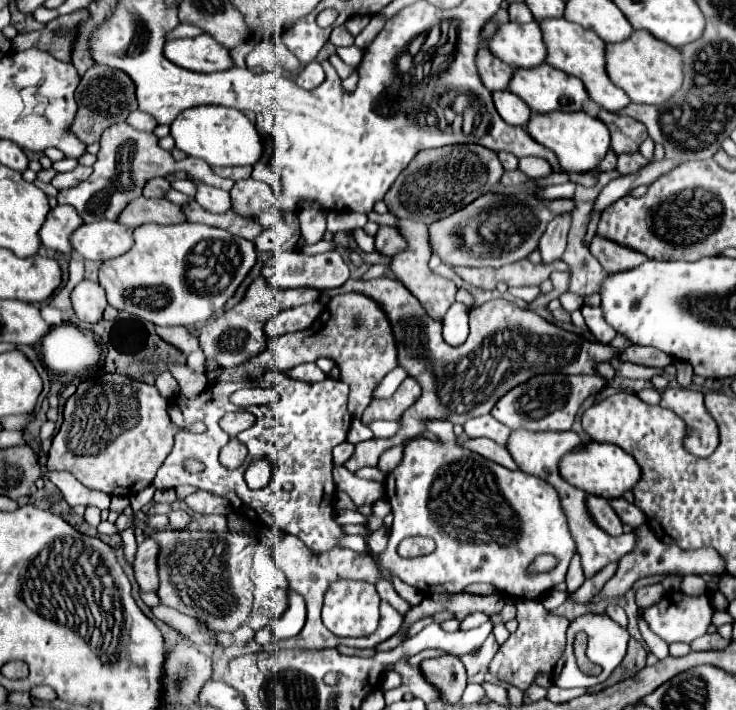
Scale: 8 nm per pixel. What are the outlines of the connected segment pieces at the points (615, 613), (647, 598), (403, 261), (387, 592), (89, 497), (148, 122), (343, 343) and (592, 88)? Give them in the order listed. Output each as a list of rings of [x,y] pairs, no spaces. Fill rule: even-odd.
[[[611,603],[611,605],[607,607],[607,615],[609,615],[613,621],[617,621],[621,627],[627,627],[627,615],[625,615],[625,611],[623,611],[619,605]]]
[[[655,583],[647,585],[647,587],[641,587],[641,589],[635,593],[635,597],[637,597],[637,605],[639,605],[641,609],[645,609],[645,607],[651,607],[659,603],[665,594],[666,591],[661,583]]]
[[[399,219],[399,231],[401,231],[403,237],[407,237],[409,247],[403,253],[397,253],[391,259],[391,271],[419,299],[419,303],[427,311],[427,315],[433,317],[433,319],[437,319],[437,321],[441,321],[445,317],[447,309],[455,301],[457,287],[455,287],[455,283],[451,279],[435,275],[427,267],[427,261],[431,257],[431,245],[429,245],[429,229],[427,229],[425,223],[419,223],[419,221],[413,221],[413,219]]]
[[[387,577],[381,579],[375,587],[377,587],[377,593],[379,593],[381,601],[387,601],[391,607],[395,607],[397,611],[401,611],[403,615],[411,609],[411,605],[409,605],[407,601],[403,601],[403,599],[397,595],[397,591],[393,589],[393,583],[391,583]]]
[[[47,471],[47,477],[63,491],[65,501],[71,507],[75,507],[75,505],[83,505],[83,507],[95,505],[100,510],[109,507],[111,497],[107,493],[101,493],[101,491],[93,491],[93,489],[83,487],[71,473],[53,473],[53,471]]]
[[[133,111],[129,117],[127,117],[127,123],[133,125],[135,129],[141,129],[141,131],[153,131],[157,127],[155,119],[151,119],[151,115],[143,113],[143,111]]]
[[[345,293],[337,295],[329,301],[325,311],[313,321],[311,327],[295,333],[285,333],[275,339],[269,339],[269,345],[255,359],[247,359],[239,367],[217,369],[207,373],[207,383],[227,383],[227,381],[255,381],[269,369],[289,371],[297,365],[317,361],[319,357],[333,359],[341,369],[341,381],[351,387],[349,393],[349,411],[353,419],[361,419],[363,411],[373,399],[373,391],[383,381],[383,377],[397,367],[397,347],[393,339],[393,331],[385,311],[375,303],[375,299],[365,297],[361,293]],[[355,317],[361,319],[361,327],[355,327]]]
[[[547,19],[541,23],[543,39],[547,45],[547,63],[555,69],[561,69],[569,75],[579,77],[585,83],[585,89],[589,97],[601,105],[603,109],[611,113],[619,113],[621,107],[627,107],[631,101],[627,99],[627,93],[623,93],[617,85],[611,83],[607,69],[605,69],[605,41],[595,35],[591,29],[583,29],[581,25],[569,23],[567,19]]]

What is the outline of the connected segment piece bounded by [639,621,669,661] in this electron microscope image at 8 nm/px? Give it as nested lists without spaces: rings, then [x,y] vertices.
[[[639,621],[639,629],[641,629],[641,633],[643,633],[643,639],[647,641],[647,645],[649,645],[649,651],[661,661],[661,659],[665,659],[667,655],[669,655],[669,651],[667,651],[667,643],[663,641],[663,639],[659,639],[657,635],[653,635],[649,629],[647,629],[647,625],[643,623],[643,621]]]

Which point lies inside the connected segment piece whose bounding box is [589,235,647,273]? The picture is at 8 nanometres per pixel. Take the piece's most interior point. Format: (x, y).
(613, 257)

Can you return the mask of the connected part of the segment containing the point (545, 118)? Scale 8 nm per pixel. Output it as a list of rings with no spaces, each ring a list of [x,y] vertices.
[[[555,111],[551,115],[533,113],[531,121],[527,123],[527,131],[537,143],[541,143],[543,147],[551,149],[557,155],[561,169],[567,173],[589,173],[597,169],[601,159],[611,149],[611,135],[607,125],[595,117],[589,117],[583,111],[579,113]]]

